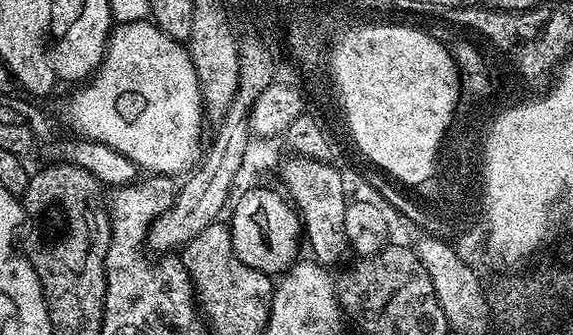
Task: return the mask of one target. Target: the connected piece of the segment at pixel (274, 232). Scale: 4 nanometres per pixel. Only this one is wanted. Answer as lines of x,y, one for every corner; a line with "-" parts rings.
258,186
234,201
235,209
231,212
231,220
229,219
233,250
237,258
241,258
245,266
253,266
253,270
282,274
296,263
299,240
301,244
300,214
283,196
282,198
273,189

